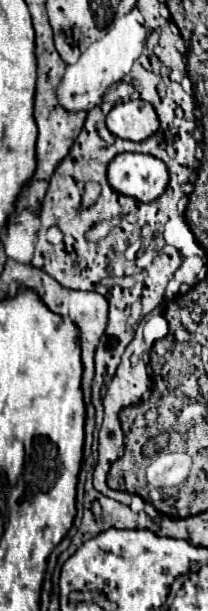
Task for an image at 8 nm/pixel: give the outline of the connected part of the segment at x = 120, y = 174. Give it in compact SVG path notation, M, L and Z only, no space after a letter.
M119 153L109 163L107 179L115 191L147 203L165 191L169 173L165 163L153 155Z

